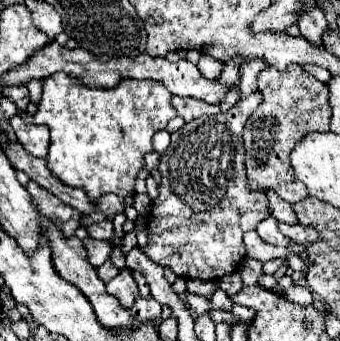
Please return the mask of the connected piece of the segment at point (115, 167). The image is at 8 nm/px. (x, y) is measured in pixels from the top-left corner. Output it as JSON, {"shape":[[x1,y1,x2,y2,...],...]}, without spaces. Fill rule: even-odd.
{"shape":[[56,72,44,80,44,94,38,102,38,112,34,114,34,124,46,124,50,128,50,152,46,156,48,168,64,184,86,190,88,198,94,202,98,196,114,192,122,198,134,196,134,182,144,168,144,156,152,152,152,136,166,128,166,124,176,116,172,106,172,94,154,80,130,80,122,78,114,88,90,88,78,78,64,72]]}

